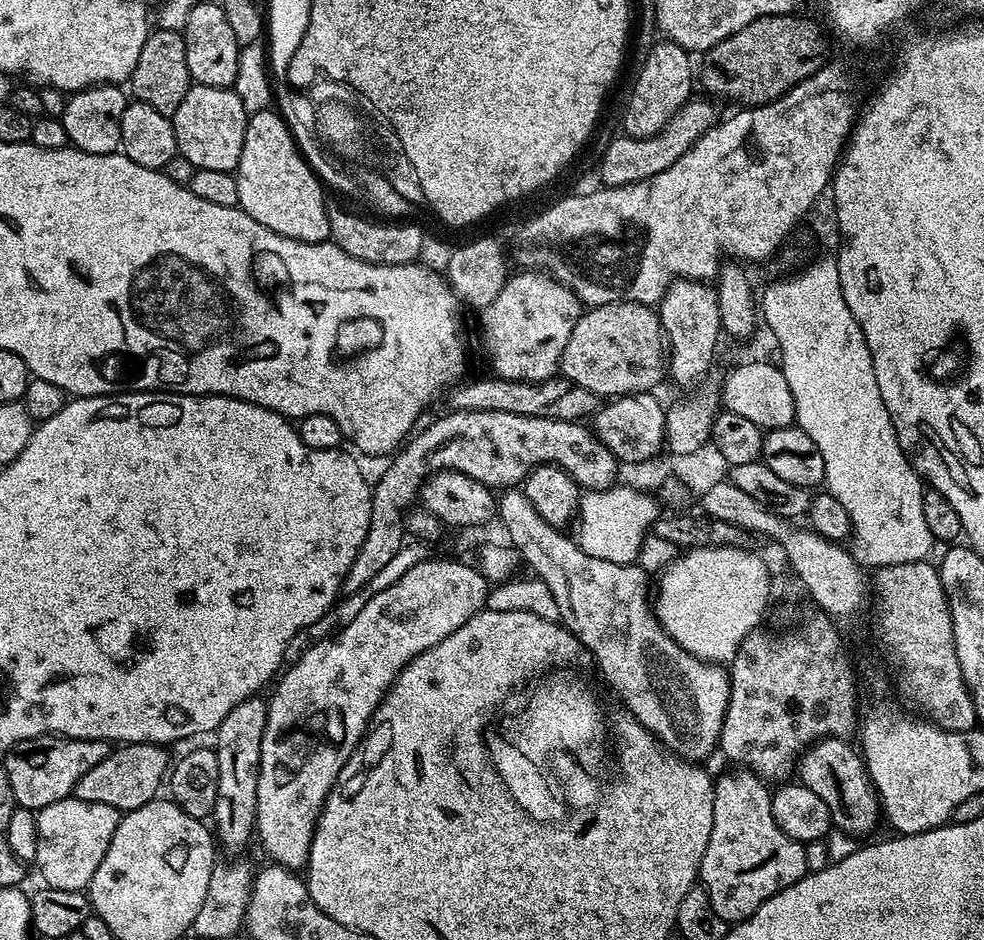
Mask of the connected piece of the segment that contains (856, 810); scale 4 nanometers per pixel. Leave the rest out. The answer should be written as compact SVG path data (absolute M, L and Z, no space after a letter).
M839 736L816 741L798 757L799 783L818 794L824 811L830 814L833 825L839 831L863 838L882 824L880 798L872 787L868 771L864 769L863 755L853 745L852 749L848 743L847 739Z

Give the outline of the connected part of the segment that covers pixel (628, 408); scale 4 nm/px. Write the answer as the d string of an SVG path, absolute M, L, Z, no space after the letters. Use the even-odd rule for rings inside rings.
M634 392L630 396L609 399L605 406L597 407L594 413L594 435L615 454L617 461L624 464L640 464L656 456L665 447L665 405L655 400L652 392Z

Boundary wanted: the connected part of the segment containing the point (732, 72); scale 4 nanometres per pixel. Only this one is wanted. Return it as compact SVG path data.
M800 15L760 17L705 51L702 56L704 61L698 64L699 87L701 84L709 92L709 97L721 96L724 100L733 100L736 106L759 106L785 96L791 88L810 78L826 63L827 56L824 55L828 52L828 40L824 37L825 29Z

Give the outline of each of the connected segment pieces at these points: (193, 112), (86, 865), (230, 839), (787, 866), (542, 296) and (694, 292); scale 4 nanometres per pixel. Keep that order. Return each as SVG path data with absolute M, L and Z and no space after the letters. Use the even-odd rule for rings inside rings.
M193 83L182 106L170 118L176 135L176 151L192 163L193 169L222 170L235 173L242 142L246 134L249 113L243 108L242 99L232 88L215 88Z
M75 798L59 800L50 806L39 809L35 813L37 822L37 856L35 867L40 867L40 876L45 885L58 890L87 889L88 883L94 878L94 870L106 858L106 850L110 850L110 838L114 838L114 830L118 830L121 813L114 806L106 806L102 802L82 802Z
M263 697L246 699L230 710L214 734L214 751L218 758L218 791L212 824L221 847L232 852L242 849L255 831L261 738L267 713L267 701Z
M724 780L714 784L714 826L710 830L710 842L706 842L706 854L700 863L699 883L710 898L710 906L718 910L718 915L729 922L739 922L750 918L774 894L789 888L809 871L805 845L790 838L778 826L772 813L772 792L769 789L755 788L752 784L736 784L728 788Z
M520 270L520 273L509 275L506 283L502 286L502 290L498 294L498 298L494 298L494 302L490 302L490 306L486 306L479 313L480 316L480 328L484 331L484 336L488 339L488 360L492 363L492 368L497 377L502 380L528 380L531 384L537 384L540 380L551 380L557 375L560 359L562 354L566 350L566 342L570 342L570 334L574 334L574 326L578 322L582 311L582 301L571 288L560 283L552 276L545 274L540 270Z
M678 278L668 285L666 294L658 305L658 315L663 339L666 341L666 372L680 388L692 390L705 383L704 375L712 368L712 359L716 356L716 343L722 339L719 316L719 302L715 289L703 281Z

